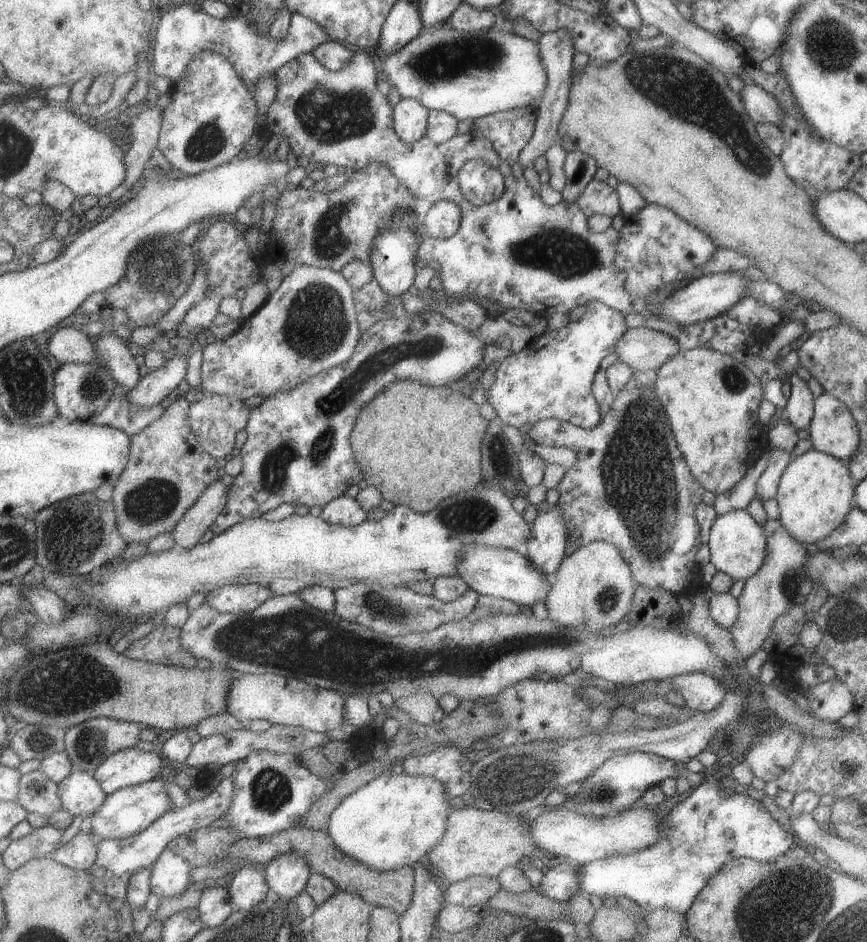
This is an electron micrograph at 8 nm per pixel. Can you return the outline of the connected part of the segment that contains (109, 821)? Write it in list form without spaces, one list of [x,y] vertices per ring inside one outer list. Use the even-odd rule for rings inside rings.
[[[160,778],[142,785],[127,787],[109,796],[105,806],[94,816],[90,832],[98,843],[107,839],[123,840],[151,828],[154,822],[165,816],[173,806],[166,784]]]

